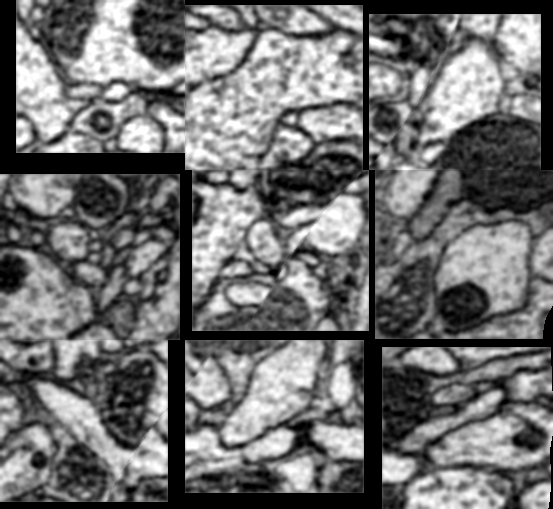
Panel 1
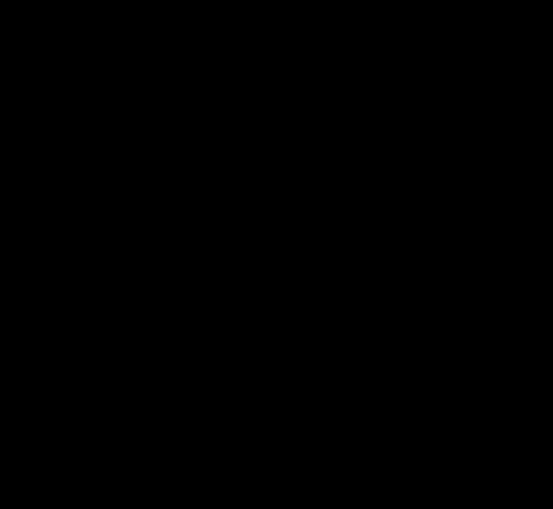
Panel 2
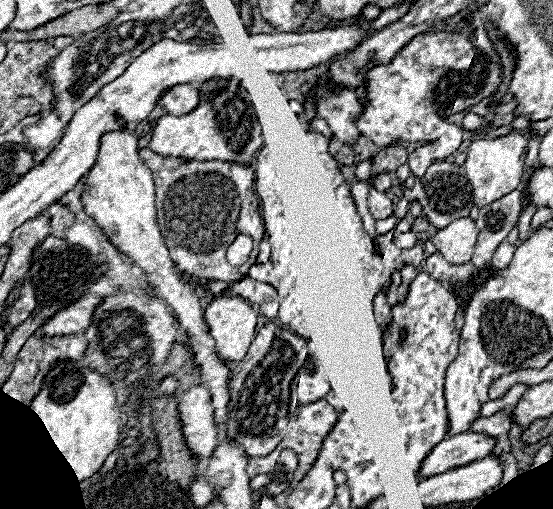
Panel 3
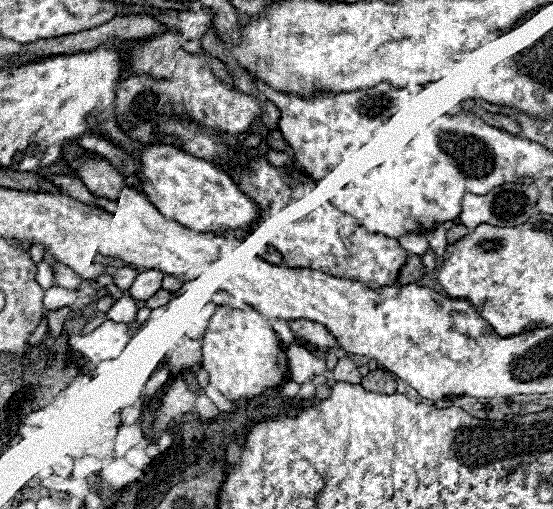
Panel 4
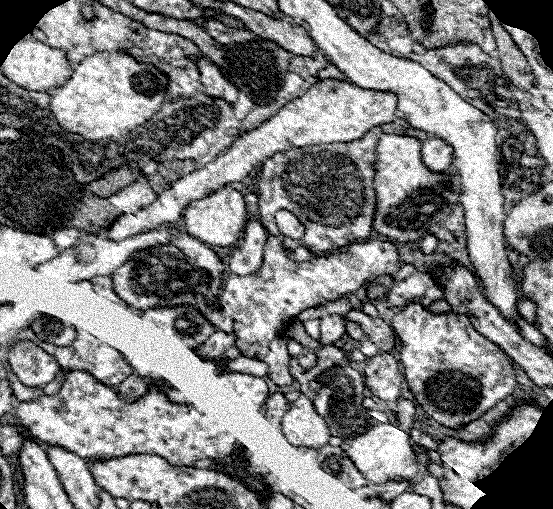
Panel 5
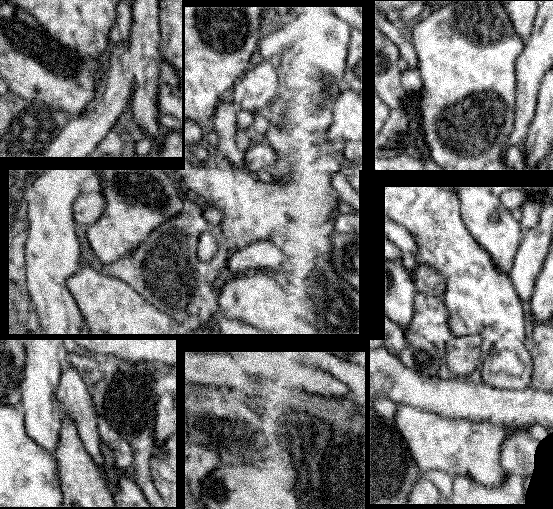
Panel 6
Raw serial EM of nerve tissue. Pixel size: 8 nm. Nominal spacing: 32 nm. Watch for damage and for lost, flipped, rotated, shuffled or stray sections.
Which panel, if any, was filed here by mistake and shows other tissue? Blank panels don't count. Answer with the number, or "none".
4

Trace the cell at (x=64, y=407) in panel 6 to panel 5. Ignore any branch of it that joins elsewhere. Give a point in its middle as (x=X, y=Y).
(x=293, y=38)

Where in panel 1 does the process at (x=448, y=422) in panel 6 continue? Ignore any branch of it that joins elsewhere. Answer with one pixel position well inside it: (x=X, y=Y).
(x=469, y=87)

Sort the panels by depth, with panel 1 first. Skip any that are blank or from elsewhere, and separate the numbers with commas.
1, 3, 5, 6

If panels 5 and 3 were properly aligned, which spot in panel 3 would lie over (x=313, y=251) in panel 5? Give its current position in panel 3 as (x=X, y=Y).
(x=261, y=231)

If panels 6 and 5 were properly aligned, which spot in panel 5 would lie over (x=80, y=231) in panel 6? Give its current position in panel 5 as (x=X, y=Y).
(x=423, y=137)

